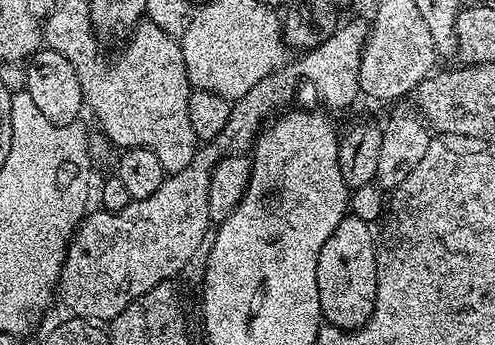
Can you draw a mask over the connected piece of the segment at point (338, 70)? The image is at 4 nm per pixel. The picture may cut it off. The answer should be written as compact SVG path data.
M349 20L346 24L344 21L321 45L304 51L298 55L301 56L298 60L290 59L276 72L267 74L263 82L251 86L251 90L247 90L243 98L232 101L231 118L227 118L227 126L223 126L223 131L215 134L213 140L204 141L198 147L195 158L191 158L191 162L187 162L183 170L166 175L163 186L159 186L159 190L155 190L151 198L130 200L129 204L123 206L123 210L118 212L90 211L74 232L65 261L61 264L59 300L73 311L70 313L83 320L108 322L116 318L123 310L127 310L127 306L131 306L135 298L147 294L147 290L177 278L173 276L179 275L188 266L189 259L200 250L201 243L203 248L210 235L211 221L207 210L207 194L211 190L211 174L215 166L225 156L248 153L257 143L259 133L270 123L271 118L276 117L279 110L288 109L293 99L302 100L305 103L302 105L305 106L316 105L313 103L318 100L322 104L318 105L325 110L345 108L348 104L359 100L361 96L359 64L365 49L365 40L368 37L369 24L366 21Z

